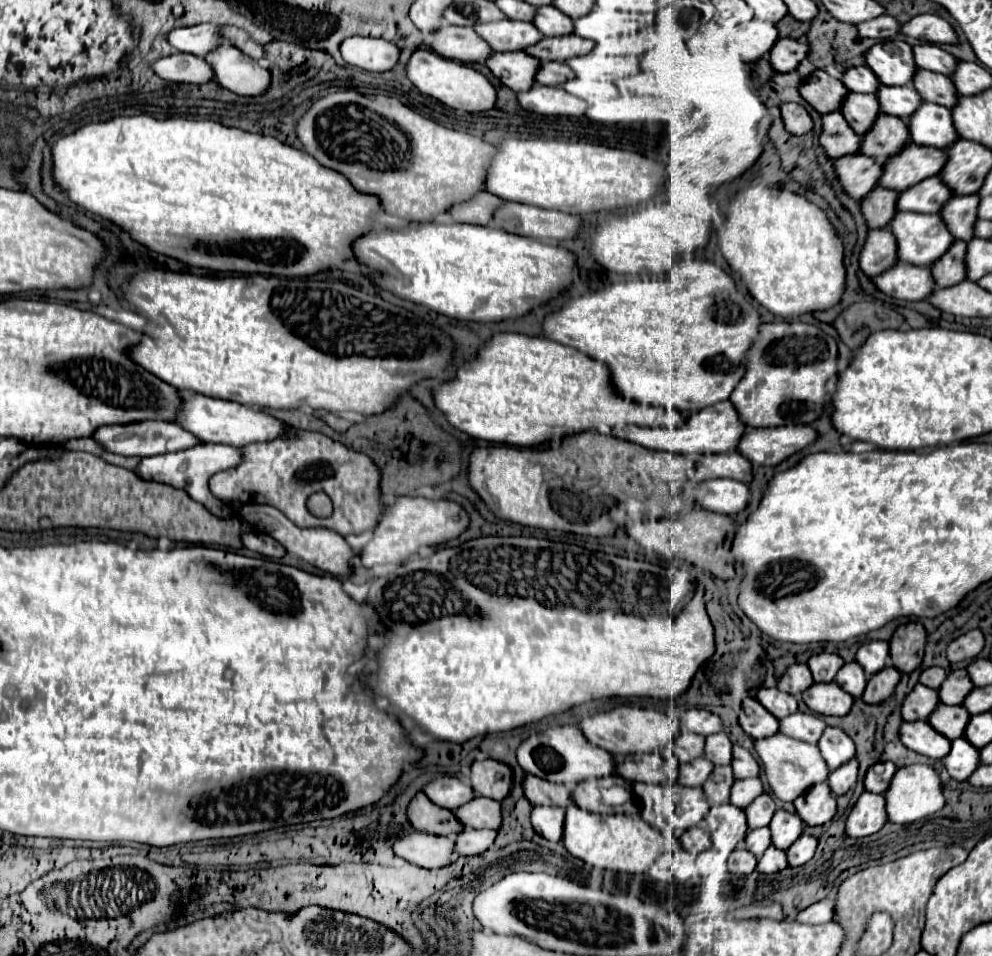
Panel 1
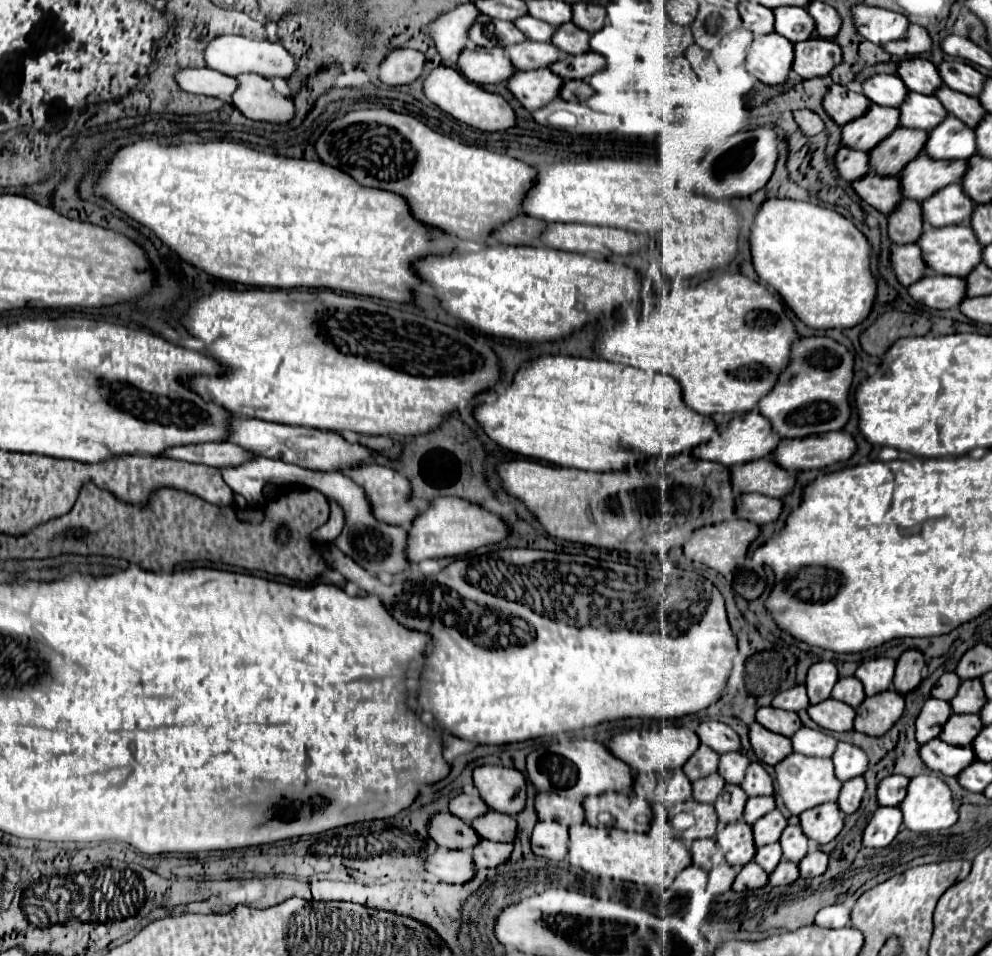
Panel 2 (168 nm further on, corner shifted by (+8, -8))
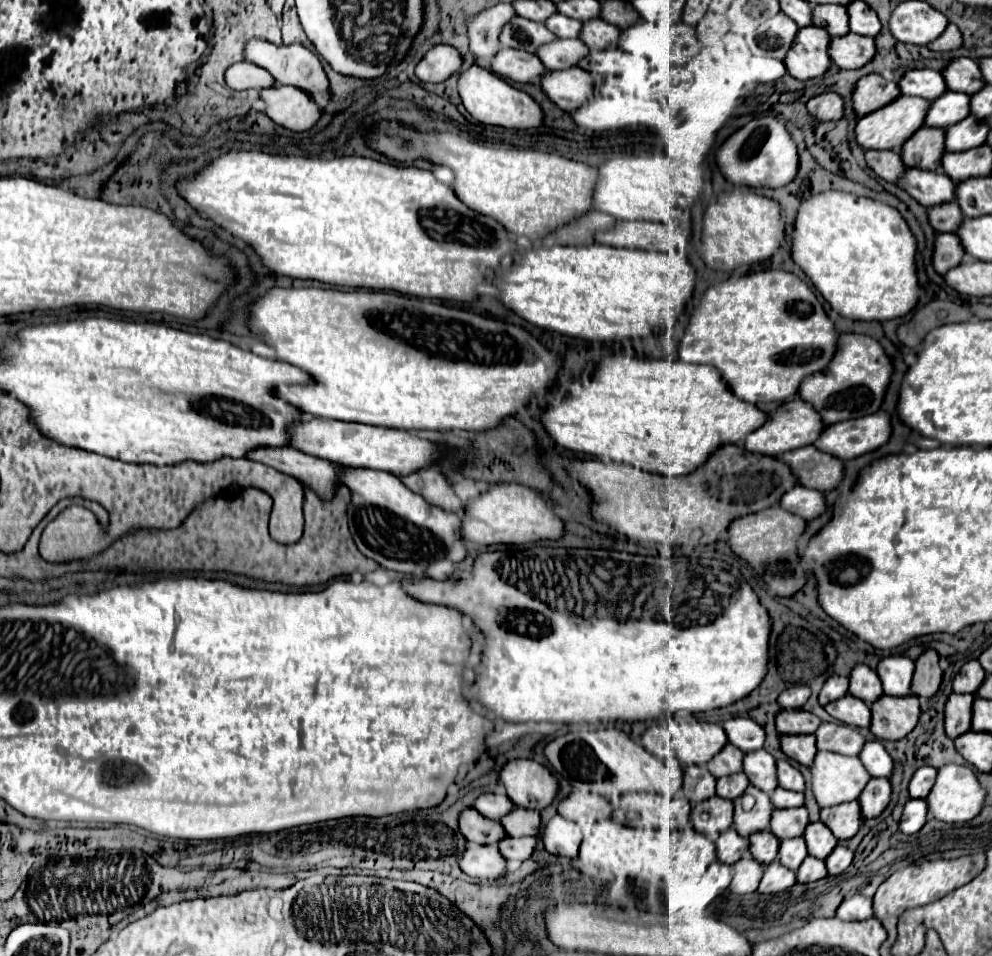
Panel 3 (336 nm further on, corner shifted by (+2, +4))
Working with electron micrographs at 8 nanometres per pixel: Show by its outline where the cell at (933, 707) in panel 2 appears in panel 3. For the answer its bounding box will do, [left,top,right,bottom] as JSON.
[943,693,975,739]

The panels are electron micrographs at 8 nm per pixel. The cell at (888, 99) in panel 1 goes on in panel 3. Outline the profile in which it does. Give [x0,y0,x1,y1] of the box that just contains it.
[925,91,969,127]

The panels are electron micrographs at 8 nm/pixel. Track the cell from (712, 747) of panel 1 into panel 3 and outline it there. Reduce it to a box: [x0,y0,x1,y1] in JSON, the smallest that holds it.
[743,749,775,793]

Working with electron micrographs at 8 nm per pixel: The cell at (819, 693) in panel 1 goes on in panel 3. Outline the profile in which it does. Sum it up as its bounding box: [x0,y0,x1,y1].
[825,695,871,727]

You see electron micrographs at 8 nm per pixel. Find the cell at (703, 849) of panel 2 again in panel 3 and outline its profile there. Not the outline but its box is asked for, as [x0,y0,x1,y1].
[715,829,747,865]

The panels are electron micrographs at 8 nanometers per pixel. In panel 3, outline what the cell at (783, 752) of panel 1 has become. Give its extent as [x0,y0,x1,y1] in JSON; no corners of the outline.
[809,751,871,807]

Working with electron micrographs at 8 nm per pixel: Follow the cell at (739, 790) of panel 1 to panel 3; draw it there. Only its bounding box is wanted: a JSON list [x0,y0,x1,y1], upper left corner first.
[771,789,803,809]

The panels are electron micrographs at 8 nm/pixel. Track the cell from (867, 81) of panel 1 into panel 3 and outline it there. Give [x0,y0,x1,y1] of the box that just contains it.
[897,69,947,99]

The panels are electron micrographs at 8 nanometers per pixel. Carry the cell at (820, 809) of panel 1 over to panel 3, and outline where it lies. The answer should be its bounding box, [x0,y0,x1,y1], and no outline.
[821,801,861,839]

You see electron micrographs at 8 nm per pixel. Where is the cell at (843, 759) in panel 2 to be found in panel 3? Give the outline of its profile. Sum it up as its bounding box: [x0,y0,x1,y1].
[859,741,893,777]

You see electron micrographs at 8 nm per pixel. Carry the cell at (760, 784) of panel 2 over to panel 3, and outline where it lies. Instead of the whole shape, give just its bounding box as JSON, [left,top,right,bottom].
[777,761,805,791]

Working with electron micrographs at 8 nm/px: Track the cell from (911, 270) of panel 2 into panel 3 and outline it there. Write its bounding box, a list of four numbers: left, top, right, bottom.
[931,233,963,275]

